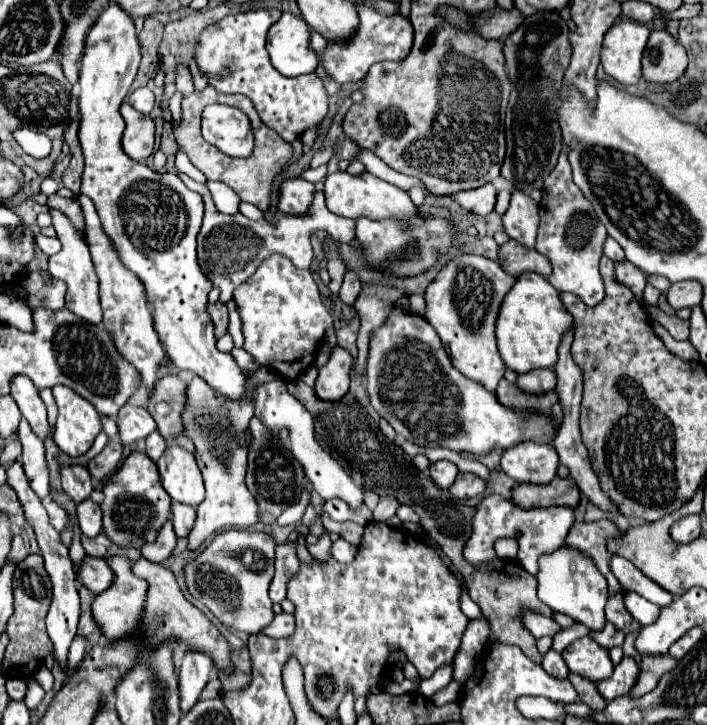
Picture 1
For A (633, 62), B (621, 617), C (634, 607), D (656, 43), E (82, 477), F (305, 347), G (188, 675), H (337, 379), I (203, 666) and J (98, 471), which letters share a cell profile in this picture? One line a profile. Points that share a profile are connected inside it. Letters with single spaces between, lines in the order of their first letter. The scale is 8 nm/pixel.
A
B
C
D
E
F
G I
H
J

